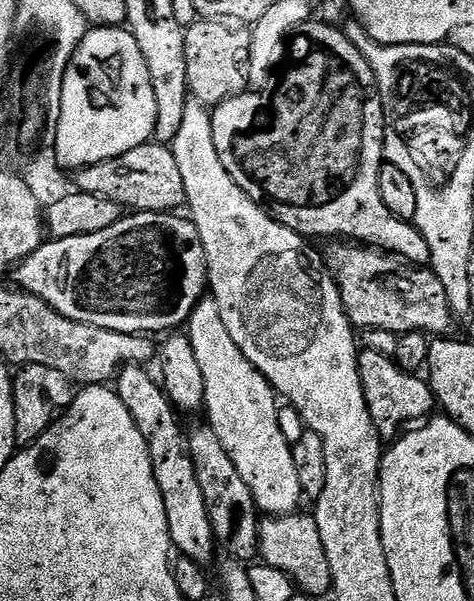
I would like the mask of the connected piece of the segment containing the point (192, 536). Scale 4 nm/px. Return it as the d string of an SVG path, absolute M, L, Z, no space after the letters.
M125 365L114 378L114 388L122 403L126 403L130 419L134 419L138 431L142 431L142 439L146 439L154 479L158 479L158 491L162 491L162 503L166 503L166 523L170 527L175 552L208 567L217 556L218 542L206 511L206 499L202 499L202 486L198 483L198 475L190 459L186 429L180 426L178 411L165 395L161 382L153 374L152 378L146 370L144 365Z

